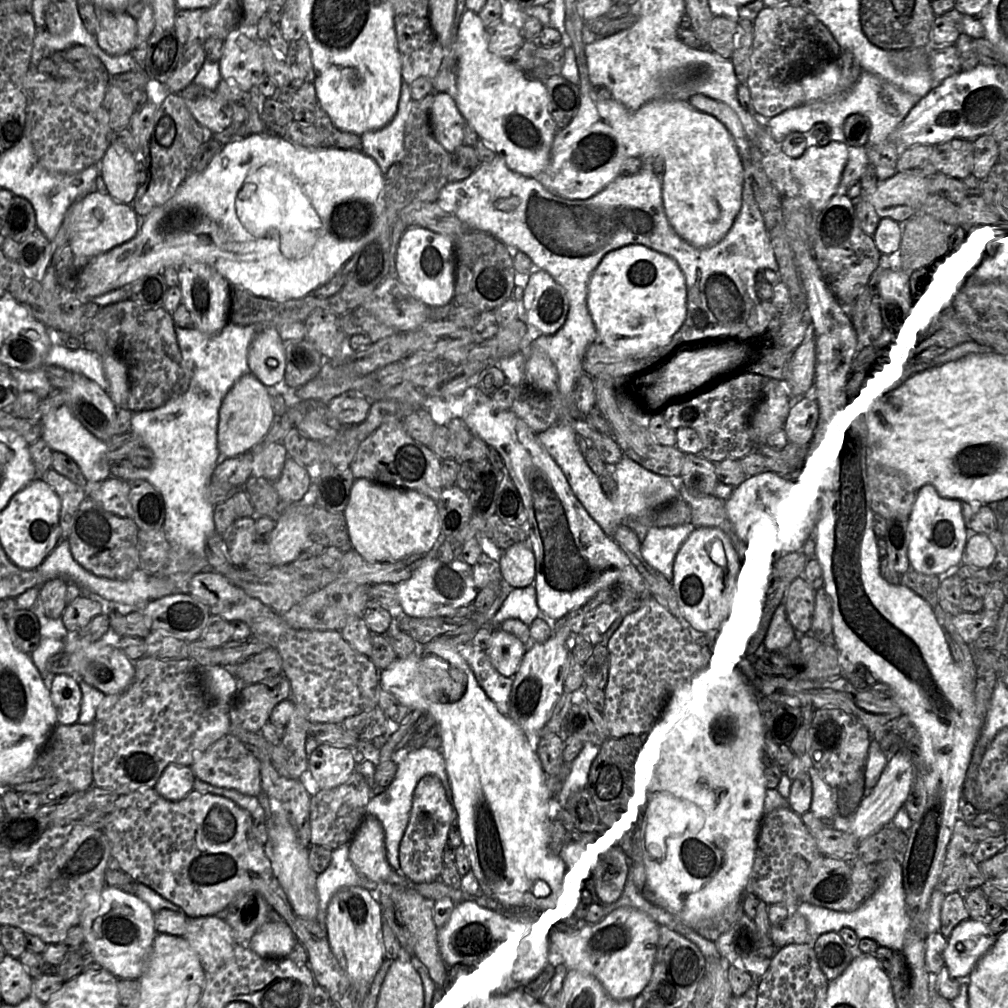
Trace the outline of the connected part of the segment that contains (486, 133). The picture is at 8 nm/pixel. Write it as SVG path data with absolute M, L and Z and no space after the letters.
M466 9L454 41L457 90L455 100L466 122L489 143L514 172L536 178L548 165L557 128L543 79L524 72L488 48L487 27L478 13Z

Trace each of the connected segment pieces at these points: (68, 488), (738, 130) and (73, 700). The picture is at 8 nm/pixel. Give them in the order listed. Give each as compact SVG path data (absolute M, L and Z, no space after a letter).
M50 468L41 477L58 495L61 501L59 523L61 536L68 540L74 515L86 497L86 491L83 487L75 484L67 477L59 474Z
M695 94L688 102L697 110L717 118L734 139L748 139L736 113L726 104L703 94Z
M55 674L49 691L56 711L57 724L77 723L82 698L78 682L69 675Z

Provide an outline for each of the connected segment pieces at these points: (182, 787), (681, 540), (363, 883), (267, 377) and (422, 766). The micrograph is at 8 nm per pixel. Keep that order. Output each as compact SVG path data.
M169 764L162 772L154 789L169 801L179 801L194 790L195 775L187 765Z
M691 524L676 527L650 527L642 542L643 558L651 567L672 581L676 556L694 529Z
M349 845L333 850L329 867L317 875L319 907L316 920L321 926L325 927L327 909L332 897L345 887L361 887L371 893L378 889L378 884L364 878L353 866L349 858Z
M263 327L252 341L248 351L248 366L266 387L275 386L284 379L286 360L285 342L273 327Z
M422 747L411 751L400 763L398 763L395 779L390 786L379 794L373 793L373 796L366 807L366 814L375 816L383 826L387 860L392 869L396 872L401 872L399 850L401 840L409 822L415 788L424 776L430 774L437 776L441 780L446 792L448 792L448 789L451 789L445 760L441 750Z

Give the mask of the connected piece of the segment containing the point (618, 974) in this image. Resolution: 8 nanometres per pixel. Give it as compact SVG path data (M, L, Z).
M620 907L601 921L582 923L552 933L549 947L562 957L568 970L595 977L605 991L616 1000L632 1000L648 985L657 952L659 925L645 913Z

